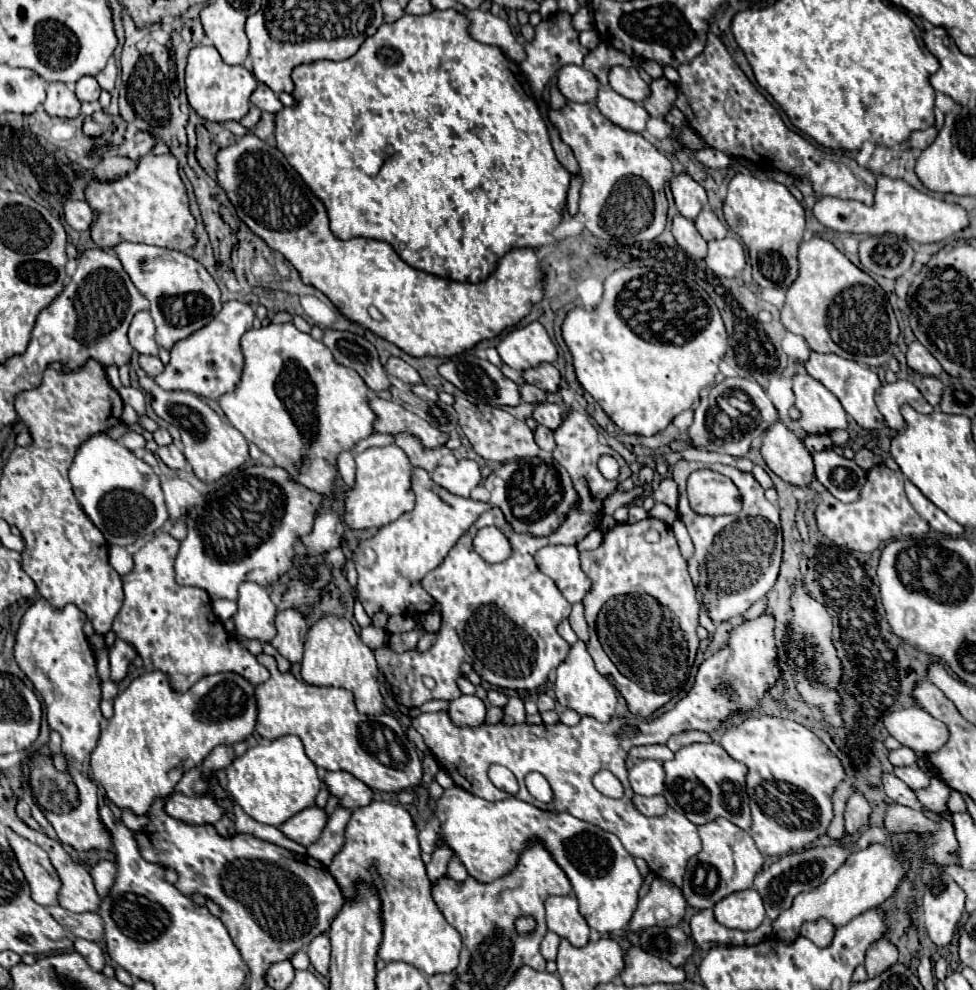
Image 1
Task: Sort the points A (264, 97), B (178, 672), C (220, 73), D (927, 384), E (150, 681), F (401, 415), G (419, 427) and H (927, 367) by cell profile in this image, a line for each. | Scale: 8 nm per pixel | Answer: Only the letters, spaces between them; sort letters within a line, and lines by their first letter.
A
B
C
D
E
F G
H

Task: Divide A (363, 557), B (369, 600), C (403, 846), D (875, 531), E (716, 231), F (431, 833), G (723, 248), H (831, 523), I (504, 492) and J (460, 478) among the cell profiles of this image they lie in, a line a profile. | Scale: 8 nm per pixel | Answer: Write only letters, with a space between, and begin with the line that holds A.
A B
C
D H
E
F
G
I
J

